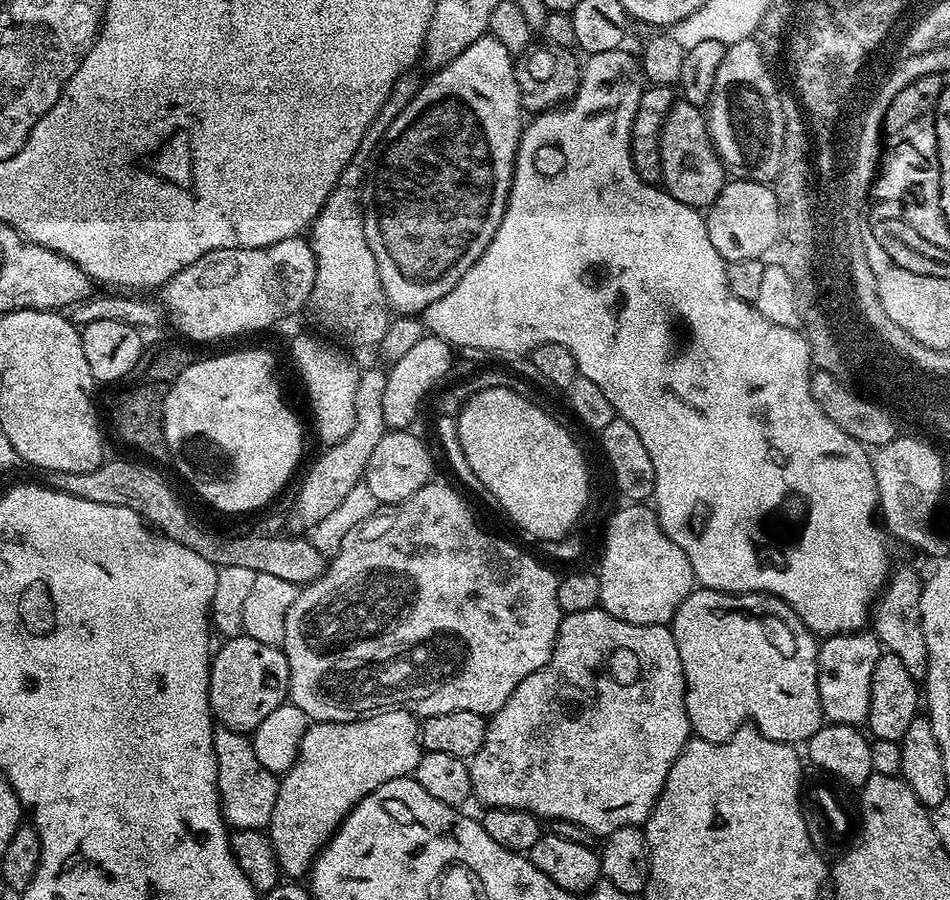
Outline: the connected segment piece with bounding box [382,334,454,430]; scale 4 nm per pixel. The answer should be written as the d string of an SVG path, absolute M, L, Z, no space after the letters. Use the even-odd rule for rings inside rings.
M426 334L402 358L391 361L388 377L382 394L382 415L386 418L386 429L408 430L413 427L416 415L428 396L428 391L452 368L453 345L442 338Z

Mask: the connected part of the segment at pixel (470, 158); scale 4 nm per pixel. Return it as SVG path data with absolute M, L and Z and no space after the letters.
M486 34L474 42L474 46L466 46L458 58L454 58L443 68L437 68L423 81L420 92L404 110L398 118L391 122L390 128L386 130L384 140L381 141L378 151L368 169L367 180L364 186L364 218L366 241L368 241L371 253L378 266L378 277L381 279L381 286L384 290L384 297L387 300L387 307L393 313L404 318L412 318L417 314L422 314L438 298L450 294L466 270L482 258L486 246L494 238L498 226L504 217L504 211L508 205L508 195L512 189L512 173L516 171L516 151L520 145L520 134L522 123L520 124L520 91L516 81L516 66L513 53L502 46L491 34Z

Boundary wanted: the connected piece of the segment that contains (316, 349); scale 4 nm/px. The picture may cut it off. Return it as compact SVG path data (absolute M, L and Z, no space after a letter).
M300 336L292 344L292 356L296 359L296 368L304 379L304 388L308 391L308 400L312 403L312 416L316 419L316 436L321 445L342 442L354 430L356 414L354 393L358 391L361 369L344 352L339 352L332 344L324 340L315 340L312 336Z

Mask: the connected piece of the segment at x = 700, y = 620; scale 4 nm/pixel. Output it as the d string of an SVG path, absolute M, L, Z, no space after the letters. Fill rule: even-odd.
M696 586L682 602L682 606L678 606L670 627L674 634L674 642L678 646L678 658L682 658L686 685L684 693L686 714L692 724L693 733L699 739L721 744L730 739L744 724L751 722L766 738L796 746L799 745L799 740L800 743L807 742L825 723L824 711L820 709L820 699L818 698L818 662L816 661L818 640L813 632L804 625L802 618L798 618L798 614L794 614L794 610L786 601L780 600L776 596L767 596L764 592L719 592L713 588Z

